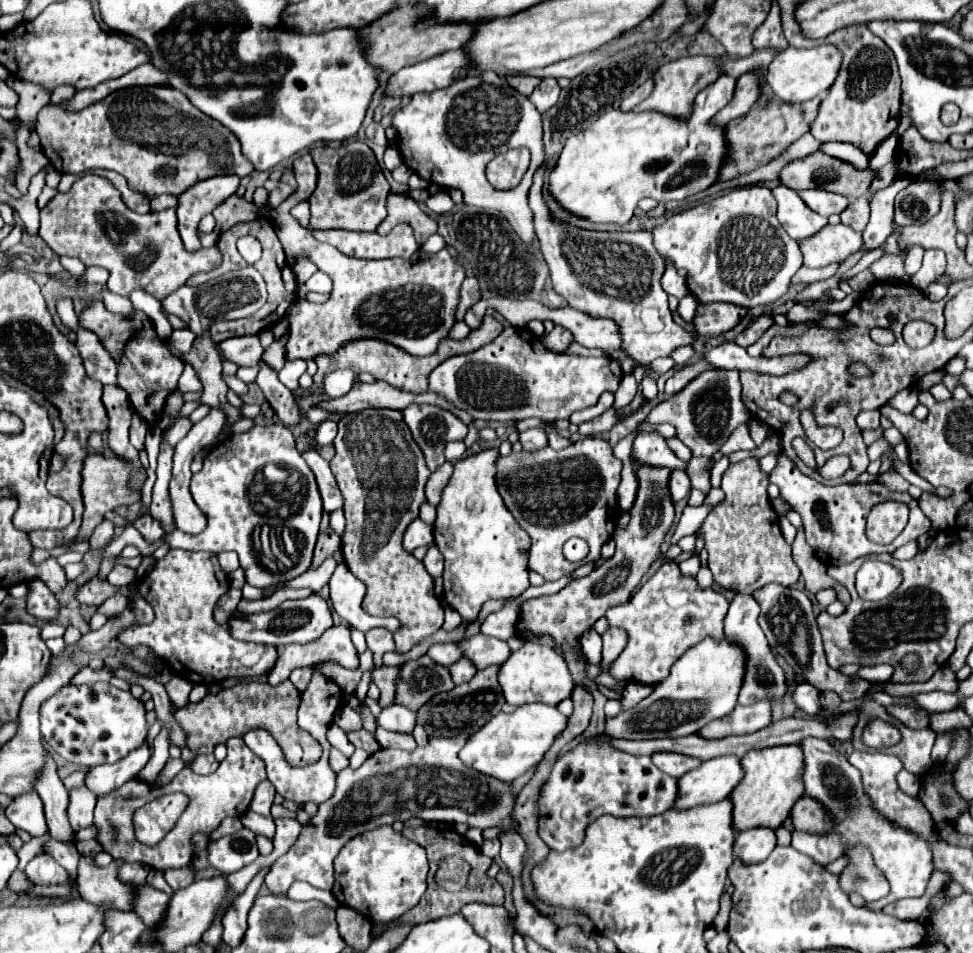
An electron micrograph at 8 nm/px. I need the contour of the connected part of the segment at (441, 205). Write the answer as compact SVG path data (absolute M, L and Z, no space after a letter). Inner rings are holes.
M447 189L437 191L437 193L431 195L425 203L427 203L427 207L429 207L433 213L439 213L439 215L441 215L441 213L449 213L449 211L453 209L453 205L455 205Z

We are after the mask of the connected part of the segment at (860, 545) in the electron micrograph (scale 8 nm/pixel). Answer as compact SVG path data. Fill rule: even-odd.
M781 455L777 459L775 469L769 473L769 481L775 483L779 487L779 497L801 515L803 519L803 527L805 527L805 537L807 543L813 547L817 559L821 563L825 563L827 567L831 565L847 565L859 557L865 555L879 555L879 553L889 553L895 551L899 545L907 543L909 537L915 541L919 535L929 533L931 531L931 521L923 515L923 511L917 505L917 499L909 497L909 493L899 493L899 491L889 491L885 485L879 485L877 481L873 483L843 483L843 485L835 485L835 487L825 487L823 483L803 475L795 463ZM883 501L903 501L909 505L911 513L909 513L909 523L907 527L901 531L901 535L891 543L891 545L883 545L877 547L875 543L867 541L865 537L865 521L867 515L871 513L871 509Z

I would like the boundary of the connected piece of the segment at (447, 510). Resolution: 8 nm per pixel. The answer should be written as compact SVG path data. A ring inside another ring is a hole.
M489 449L455 461L455 471L441 493L437 519L433 523L435 545L445 557L443 597L463 619L471 621L477 619L485 601L497 597L517 597L529 587L527 553L531 541L497 493L497 455L497 449Z

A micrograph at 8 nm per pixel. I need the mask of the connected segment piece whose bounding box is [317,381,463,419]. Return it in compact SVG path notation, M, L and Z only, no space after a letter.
M375 381L375 383L371 383L371 385L369 385L369 383L361 383L361 385L357 385L355 389L351 389L347 395L343 395L343 397L339 397L339 399L321 401L321 403L317 403L317 407L319 407L319 409L325 409L325 411L331 411L331 413L341 413L341 415L343 415L343 413L353 413L353 411L363 411L363 409L367 409L367 407L405 409L405 407L411 405L411 403L433 403L433 405L439 405L439 407L447 407L449 411L461 415L461 419L463 419L463 413L461 413L459 409L455 409L455 405L451 405L449 401L445 401L443 397L439 397L437 393L427 391L427 393L423 393L423 395L413 395L413 393L395 389L395 387L391 387L389 383L385 383L385 381Z

